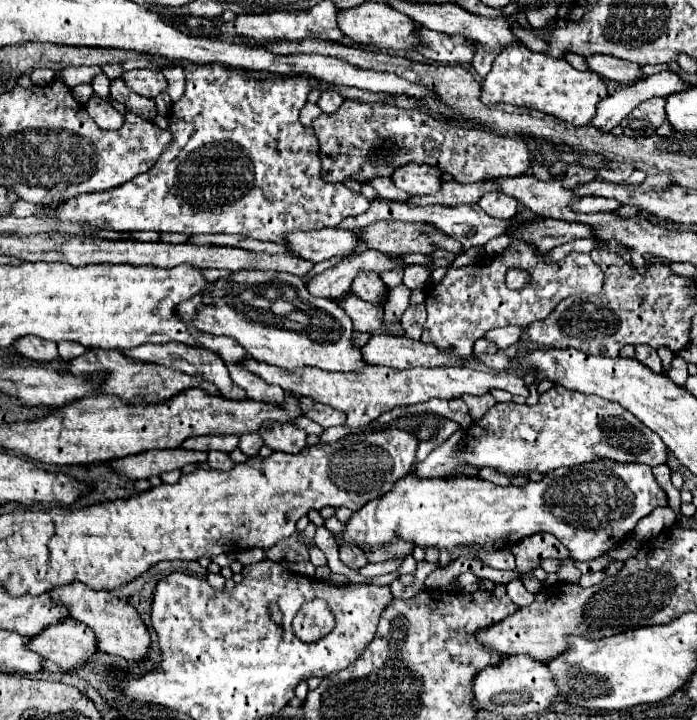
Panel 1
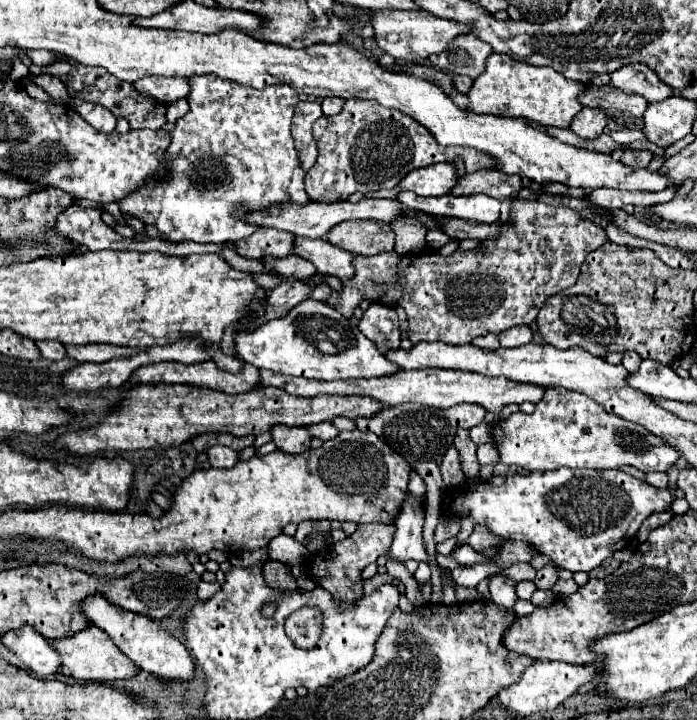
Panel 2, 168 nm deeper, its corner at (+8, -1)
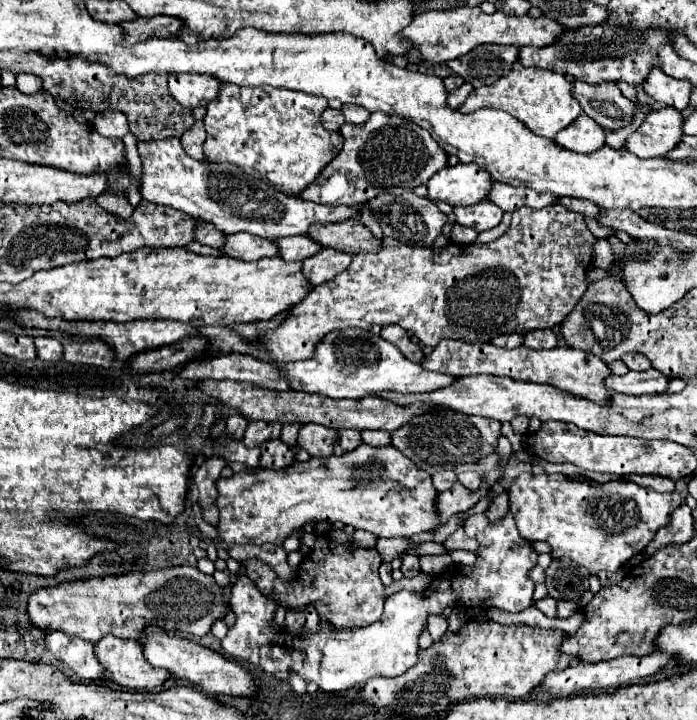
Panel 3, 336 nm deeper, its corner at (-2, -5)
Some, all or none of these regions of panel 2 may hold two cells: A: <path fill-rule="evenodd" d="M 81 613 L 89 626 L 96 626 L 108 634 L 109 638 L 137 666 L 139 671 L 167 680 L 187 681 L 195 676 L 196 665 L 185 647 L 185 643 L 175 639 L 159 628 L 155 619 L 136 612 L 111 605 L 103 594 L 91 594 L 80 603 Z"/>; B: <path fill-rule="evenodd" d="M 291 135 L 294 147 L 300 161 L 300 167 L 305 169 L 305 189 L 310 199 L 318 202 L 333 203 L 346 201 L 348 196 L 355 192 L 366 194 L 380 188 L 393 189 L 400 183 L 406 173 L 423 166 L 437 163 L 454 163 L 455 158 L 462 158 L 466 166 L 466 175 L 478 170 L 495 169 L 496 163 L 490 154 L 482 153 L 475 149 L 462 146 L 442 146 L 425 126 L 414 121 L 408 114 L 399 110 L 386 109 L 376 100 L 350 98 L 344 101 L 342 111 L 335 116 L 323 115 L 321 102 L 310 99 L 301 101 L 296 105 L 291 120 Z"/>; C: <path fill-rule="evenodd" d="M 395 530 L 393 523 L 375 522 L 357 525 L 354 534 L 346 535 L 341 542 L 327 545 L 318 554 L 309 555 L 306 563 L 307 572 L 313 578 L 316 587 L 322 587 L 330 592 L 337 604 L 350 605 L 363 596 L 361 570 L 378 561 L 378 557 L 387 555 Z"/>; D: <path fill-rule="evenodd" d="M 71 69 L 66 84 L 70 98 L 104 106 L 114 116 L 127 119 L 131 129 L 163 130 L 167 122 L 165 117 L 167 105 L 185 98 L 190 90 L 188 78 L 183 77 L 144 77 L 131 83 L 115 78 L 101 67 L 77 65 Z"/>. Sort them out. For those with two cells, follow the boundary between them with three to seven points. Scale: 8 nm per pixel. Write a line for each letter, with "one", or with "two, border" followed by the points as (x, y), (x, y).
A: one
B: two, border (322, 114), (311, 126), (311, 133), (316, 144), (316, 158), (306, 173)
C: one
D: two, border (132, 83), (131, 85), (140, 93), (157, 98), (166, 105)

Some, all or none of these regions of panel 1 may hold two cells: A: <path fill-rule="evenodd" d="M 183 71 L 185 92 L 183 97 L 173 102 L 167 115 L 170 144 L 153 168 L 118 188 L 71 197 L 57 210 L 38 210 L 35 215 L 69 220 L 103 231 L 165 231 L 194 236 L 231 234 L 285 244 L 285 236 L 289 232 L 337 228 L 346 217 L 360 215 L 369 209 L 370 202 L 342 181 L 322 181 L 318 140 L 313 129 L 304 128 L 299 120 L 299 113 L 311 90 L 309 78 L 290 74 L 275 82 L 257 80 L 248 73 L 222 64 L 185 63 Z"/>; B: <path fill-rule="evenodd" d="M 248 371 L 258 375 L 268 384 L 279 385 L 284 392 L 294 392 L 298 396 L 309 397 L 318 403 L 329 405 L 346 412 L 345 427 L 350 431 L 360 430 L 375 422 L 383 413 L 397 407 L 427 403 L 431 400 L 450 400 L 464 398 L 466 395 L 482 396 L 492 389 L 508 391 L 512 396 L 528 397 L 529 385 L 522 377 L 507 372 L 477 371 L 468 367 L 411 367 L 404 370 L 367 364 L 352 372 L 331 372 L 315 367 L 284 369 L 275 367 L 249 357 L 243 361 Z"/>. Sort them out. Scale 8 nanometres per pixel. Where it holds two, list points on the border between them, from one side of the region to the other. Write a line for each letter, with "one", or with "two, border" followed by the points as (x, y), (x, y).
A: one
B: one

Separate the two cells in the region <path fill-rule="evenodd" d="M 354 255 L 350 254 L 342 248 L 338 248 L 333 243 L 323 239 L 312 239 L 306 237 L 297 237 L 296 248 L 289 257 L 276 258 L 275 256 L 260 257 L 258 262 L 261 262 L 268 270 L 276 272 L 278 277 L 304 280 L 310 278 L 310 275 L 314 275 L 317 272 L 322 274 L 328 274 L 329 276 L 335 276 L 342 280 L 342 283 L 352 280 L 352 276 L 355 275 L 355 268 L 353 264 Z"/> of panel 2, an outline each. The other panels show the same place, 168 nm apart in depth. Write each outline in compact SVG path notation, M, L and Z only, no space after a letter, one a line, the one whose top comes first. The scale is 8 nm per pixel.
M297 237L293 253L311 262L317 272L335 276L342 280L342 283L351 281L356 272L353 264L354 255L328 242L326 238Z
M294 253L286 258L276 258L275 256L260 257L261 262L268 270L276 272L278 277L304 280L310 278L310 275L317 273L315 266Z

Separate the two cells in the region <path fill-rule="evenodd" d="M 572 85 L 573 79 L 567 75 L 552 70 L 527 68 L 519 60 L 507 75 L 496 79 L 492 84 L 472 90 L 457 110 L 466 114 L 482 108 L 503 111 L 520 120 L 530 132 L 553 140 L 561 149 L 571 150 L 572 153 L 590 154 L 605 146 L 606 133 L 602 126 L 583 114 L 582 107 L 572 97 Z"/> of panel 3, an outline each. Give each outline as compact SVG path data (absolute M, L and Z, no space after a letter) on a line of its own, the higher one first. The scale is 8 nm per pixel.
M516 61L512 70L496 79L496 82L480 86L472 90L463 104L458 106L460 113L472 113L482 108L493 108L511 114L520 120L525 128L549 140L553 140L560 130L570 126L576 118L583 114L582 107L572 97L573 79L567 75L552 70L524 67L521 61Z
M580 114L576 121L556 134L553 142L572 153L590 154L605 146L605 138L602 126L593 122L586 114Z

